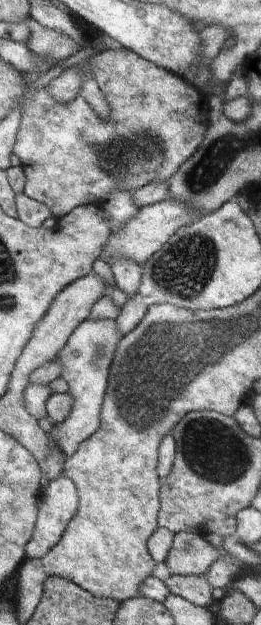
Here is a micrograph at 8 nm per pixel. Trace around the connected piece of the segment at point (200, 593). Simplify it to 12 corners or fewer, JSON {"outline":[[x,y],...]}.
{"outline":[[168,576],[172,594],[209,608],[211,583],[204,576]]}

